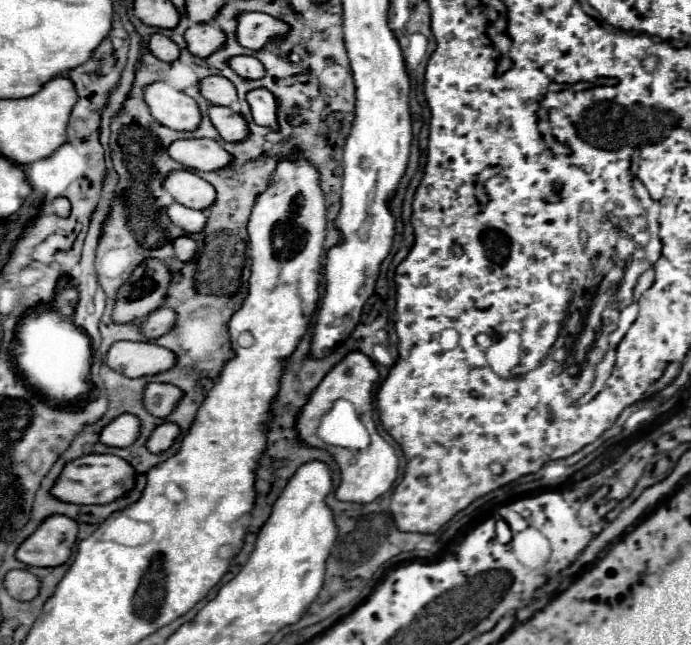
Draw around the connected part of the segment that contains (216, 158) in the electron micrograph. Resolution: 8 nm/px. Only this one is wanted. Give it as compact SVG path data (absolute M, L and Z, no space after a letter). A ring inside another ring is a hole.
M180 139L170 145L168 155L194 171L218 171L234 163L234 157L212 139Z

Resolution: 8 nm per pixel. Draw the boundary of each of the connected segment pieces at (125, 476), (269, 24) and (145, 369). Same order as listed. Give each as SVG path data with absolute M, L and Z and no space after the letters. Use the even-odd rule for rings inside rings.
M84 455L80 459L74 459L70 465L64 467L62 475L58 477L52 493L68 503L78 503L78 505L102 505L102 503L112 503L126 493L134 489L136 481L136 471L134 467L124 461L122 457L116 455Z
M242 13L238 19L238 41L252 49L260 51L274 37L284 37L290 31L290 25L278 17L266 13Z
M116 341L106 355L106 365L124 377L146 377L172 369L176 359L174 351L156 343Z

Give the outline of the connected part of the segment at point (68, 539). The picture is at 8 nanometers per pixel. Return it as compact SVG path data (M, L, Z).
M66 515L48 517L34 535L16 551L16 559L32 567L56 567L70 559L76 543L78 523Z

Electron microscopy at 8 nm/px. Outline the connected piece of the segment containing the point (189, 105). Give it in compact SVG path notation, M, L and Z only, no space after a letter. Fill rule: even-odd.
M152 83L146 87L146 103L152 117L174 131L196 131L202 121L198 103L168 83Z

